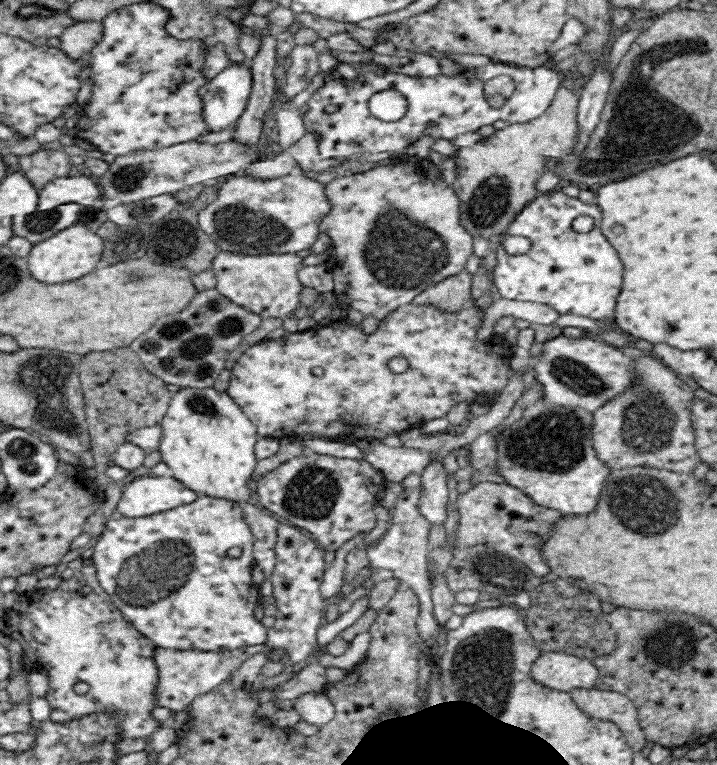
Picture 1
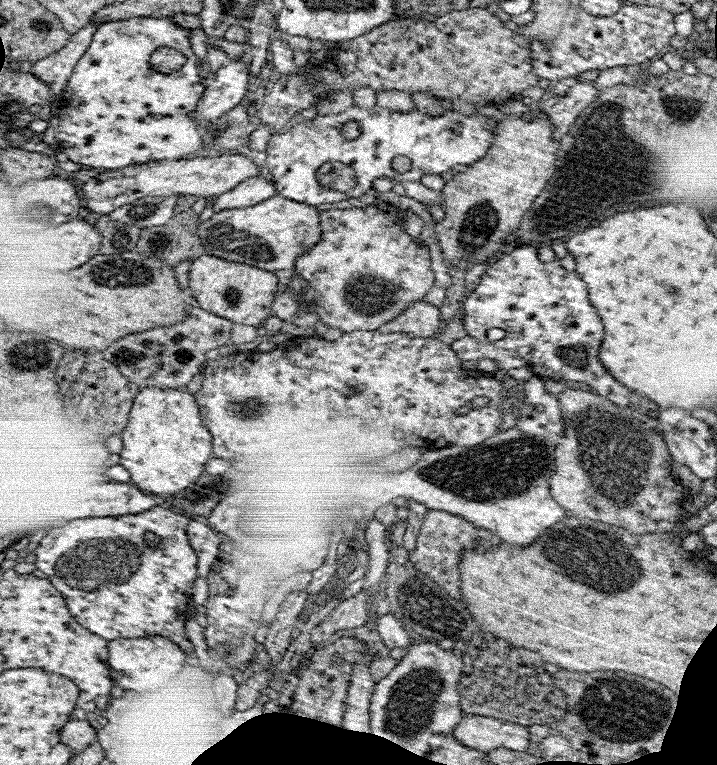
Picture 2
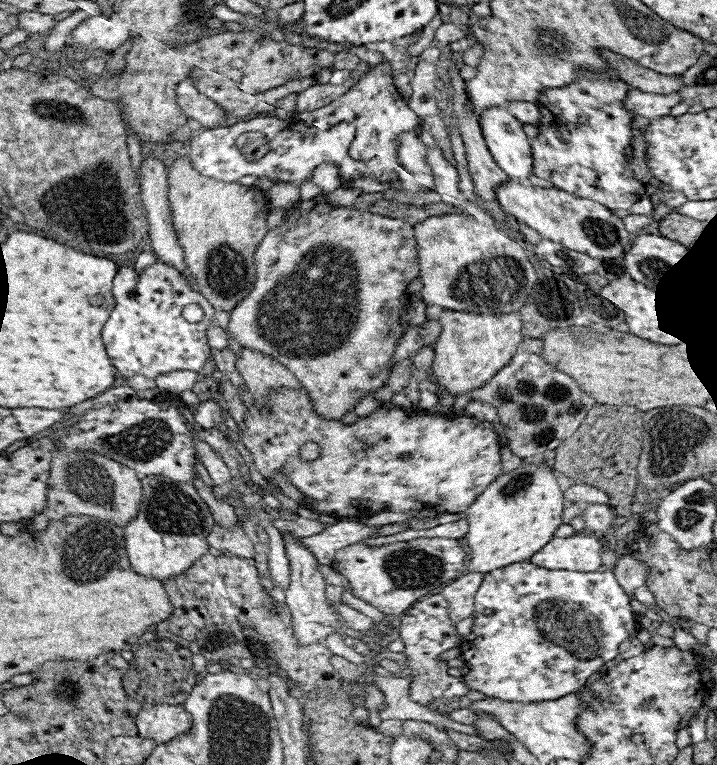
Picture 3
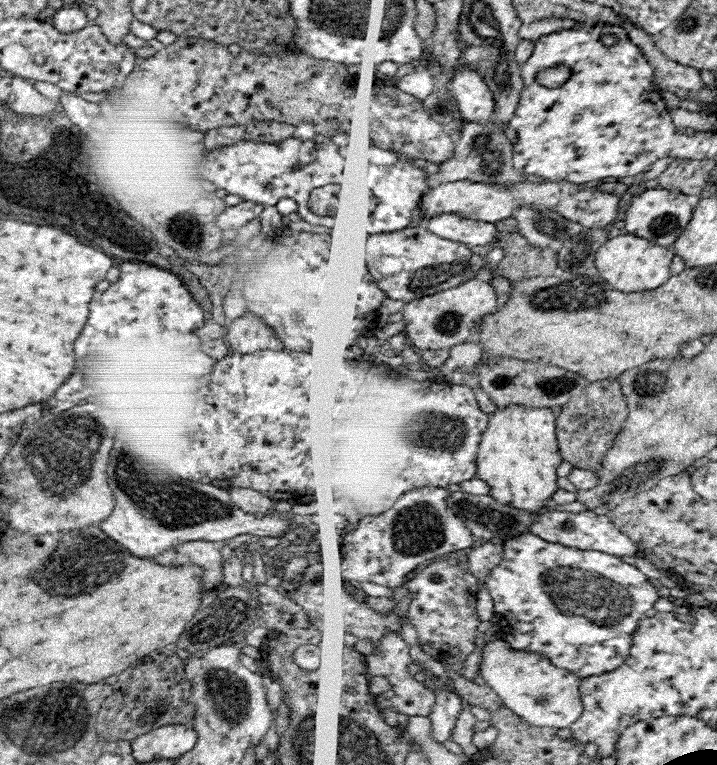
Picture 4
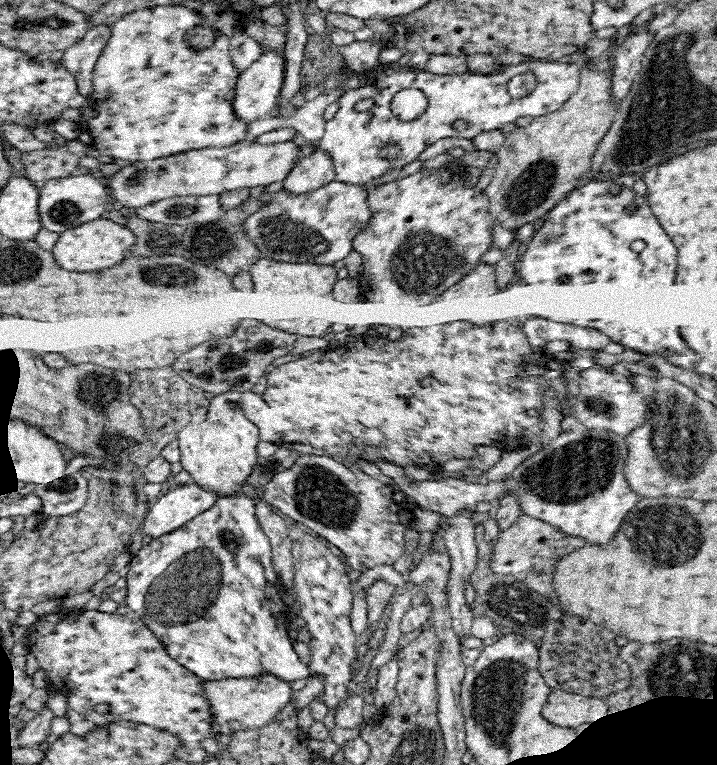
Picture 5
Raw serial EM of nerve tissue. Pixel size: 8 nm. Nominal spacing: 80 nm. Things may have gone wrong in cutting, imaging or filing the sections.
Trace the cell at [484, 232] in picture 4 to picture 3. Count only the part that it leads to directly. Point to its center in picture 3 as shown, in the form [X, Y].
[411, 154]

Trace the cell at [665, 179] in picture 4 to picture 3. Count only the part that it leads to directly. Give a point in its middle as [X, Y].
[676, 227]

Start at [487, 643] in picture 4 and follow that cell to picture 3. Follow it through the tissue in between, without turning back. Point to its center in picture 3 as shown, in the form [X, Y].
[548, 730]

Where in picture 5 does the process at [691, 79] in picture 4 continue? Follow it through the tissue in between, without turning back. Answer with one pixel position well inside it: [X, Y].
[80, 60]

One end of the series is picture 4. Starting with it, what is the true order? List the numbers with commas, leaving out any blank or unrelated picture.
4, 2, 5, 1, 3

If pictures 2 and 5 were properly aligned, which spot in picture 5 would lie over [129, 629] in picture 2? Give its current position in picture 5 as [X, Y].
[234, 662]

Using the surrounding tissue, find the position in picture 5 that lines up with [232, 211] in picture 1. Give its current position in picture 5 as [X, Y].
[272, 220]

